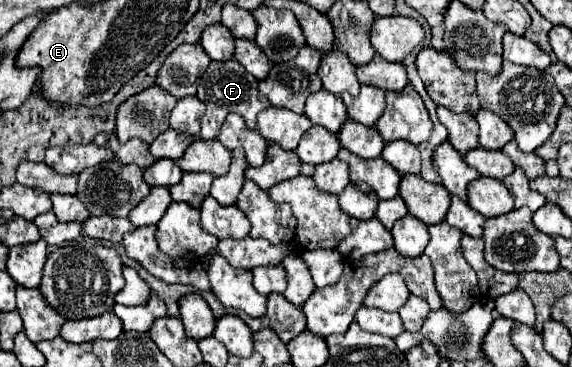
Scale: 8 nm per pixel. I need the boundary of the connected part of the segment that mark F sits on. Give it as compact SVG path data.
M228 60L228 62L210 62L208 70L200 76L200 84L198 84L198 98L206 104L206 114L200 120L200 138L204 140L214 140L218 136L218 130L226 118L226 114L236 112L246 120L248 128L256 128L256 116L258 112L266 110L270 106L268 98L258 90L258 80L248 74L238 60Z

